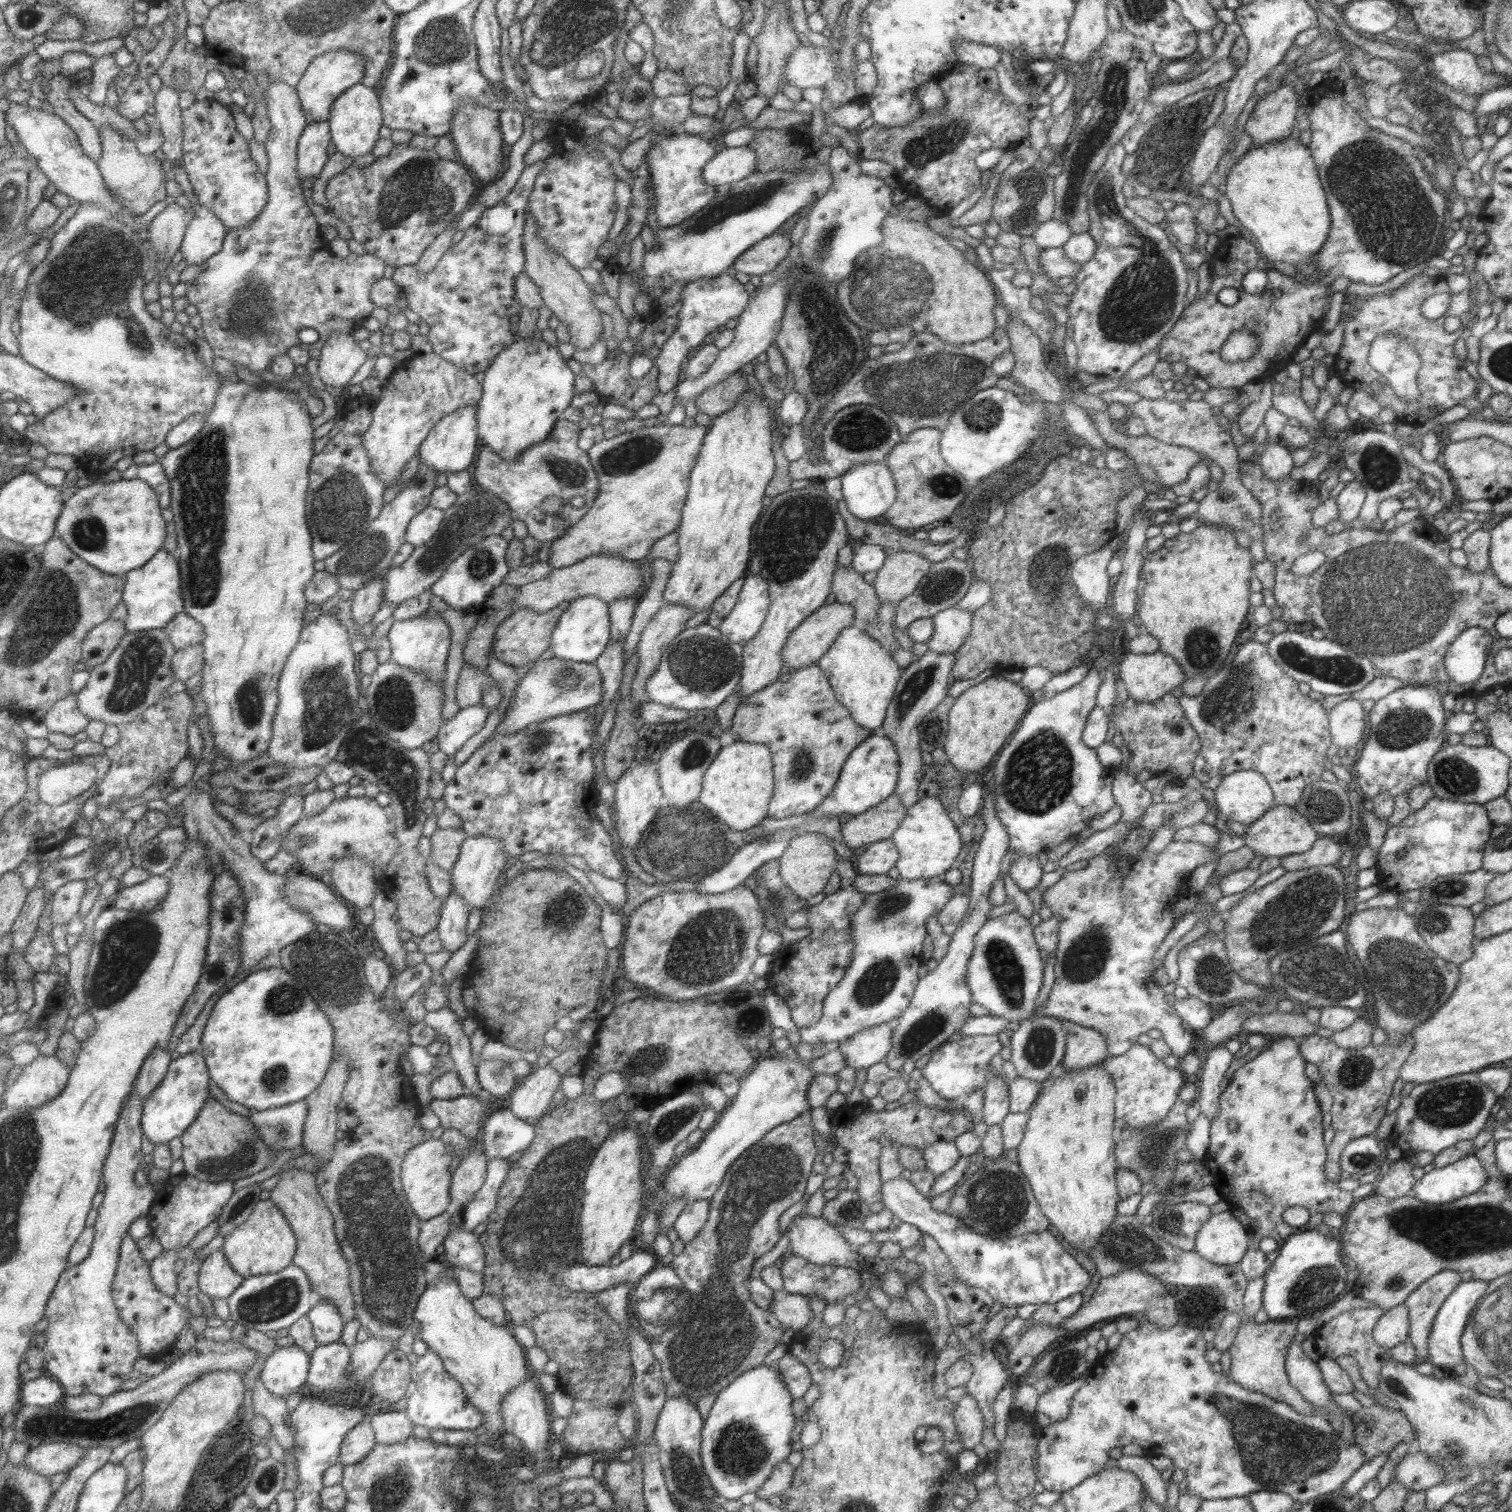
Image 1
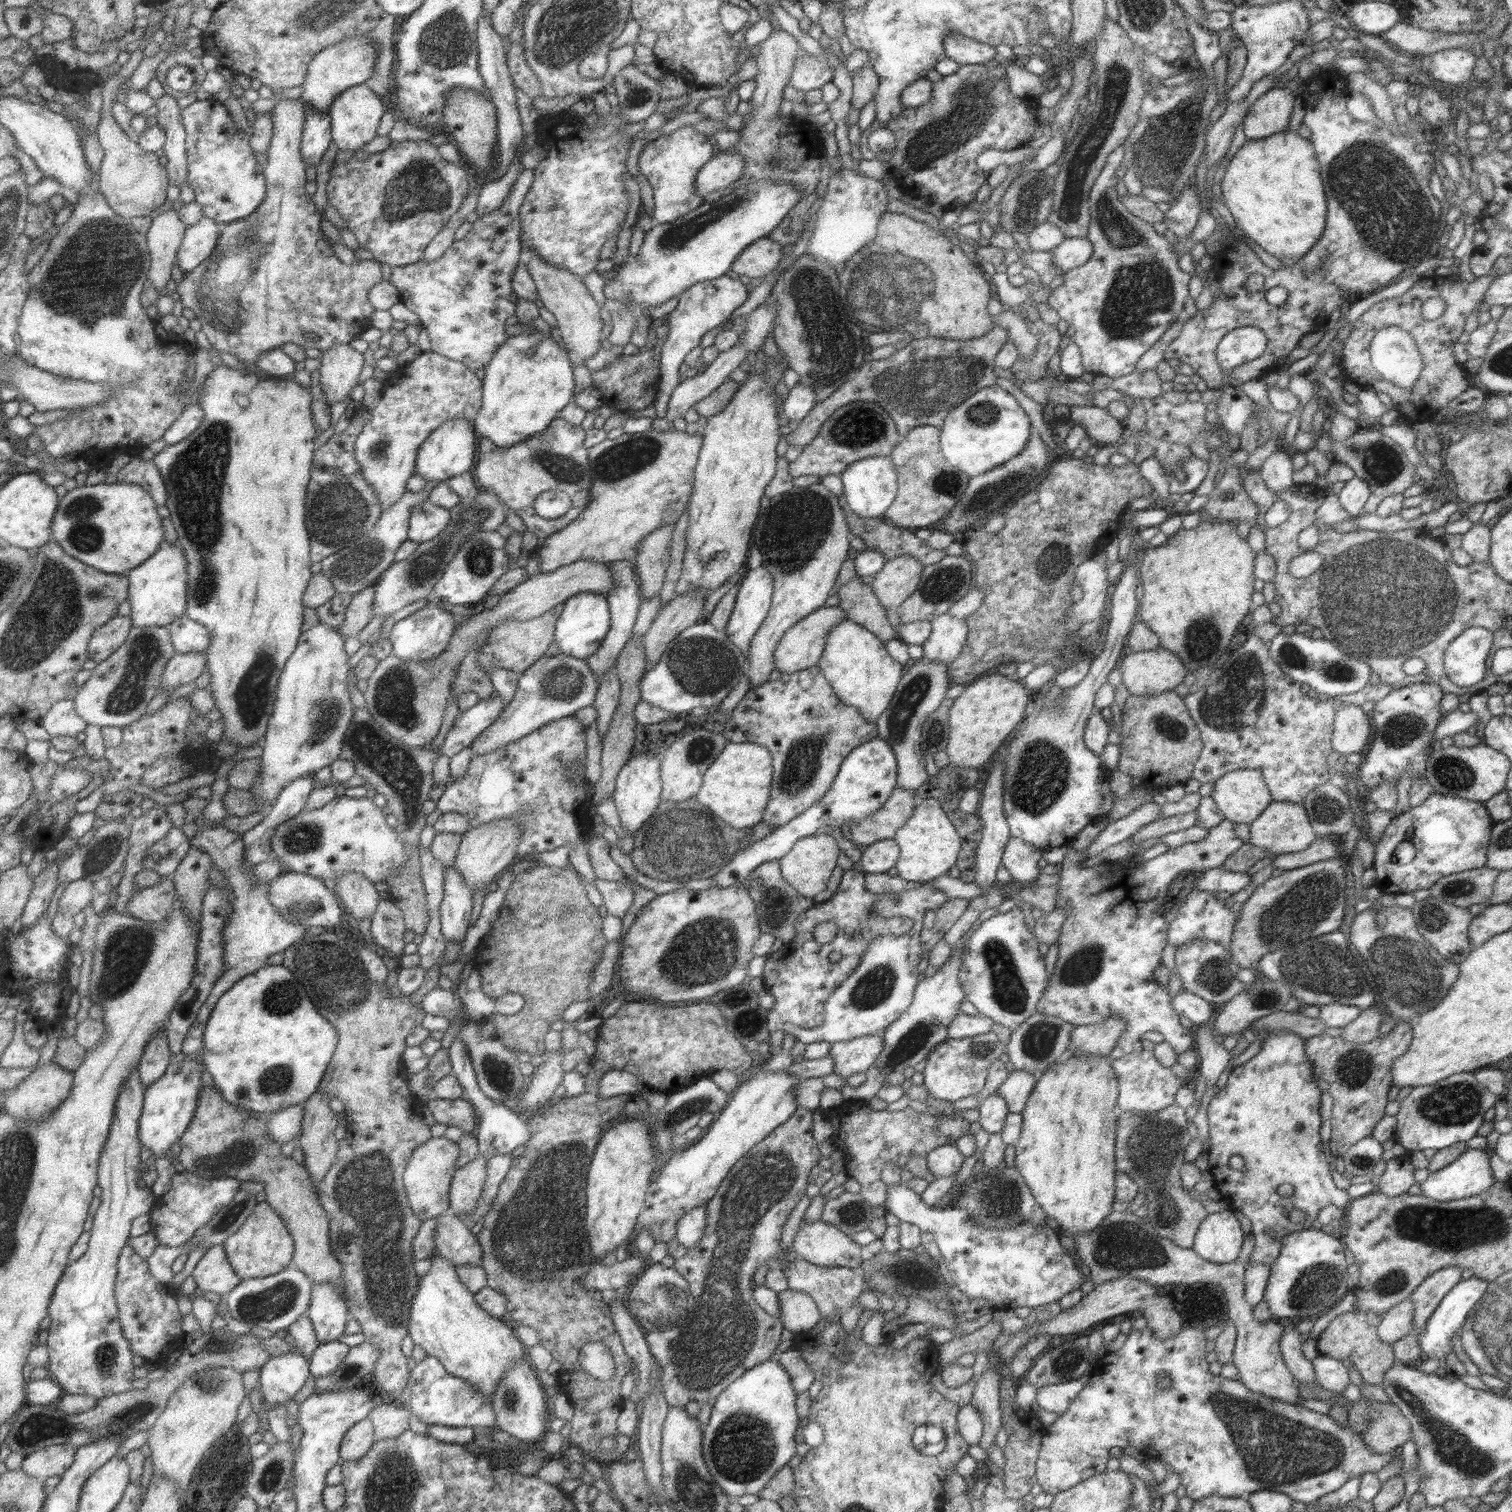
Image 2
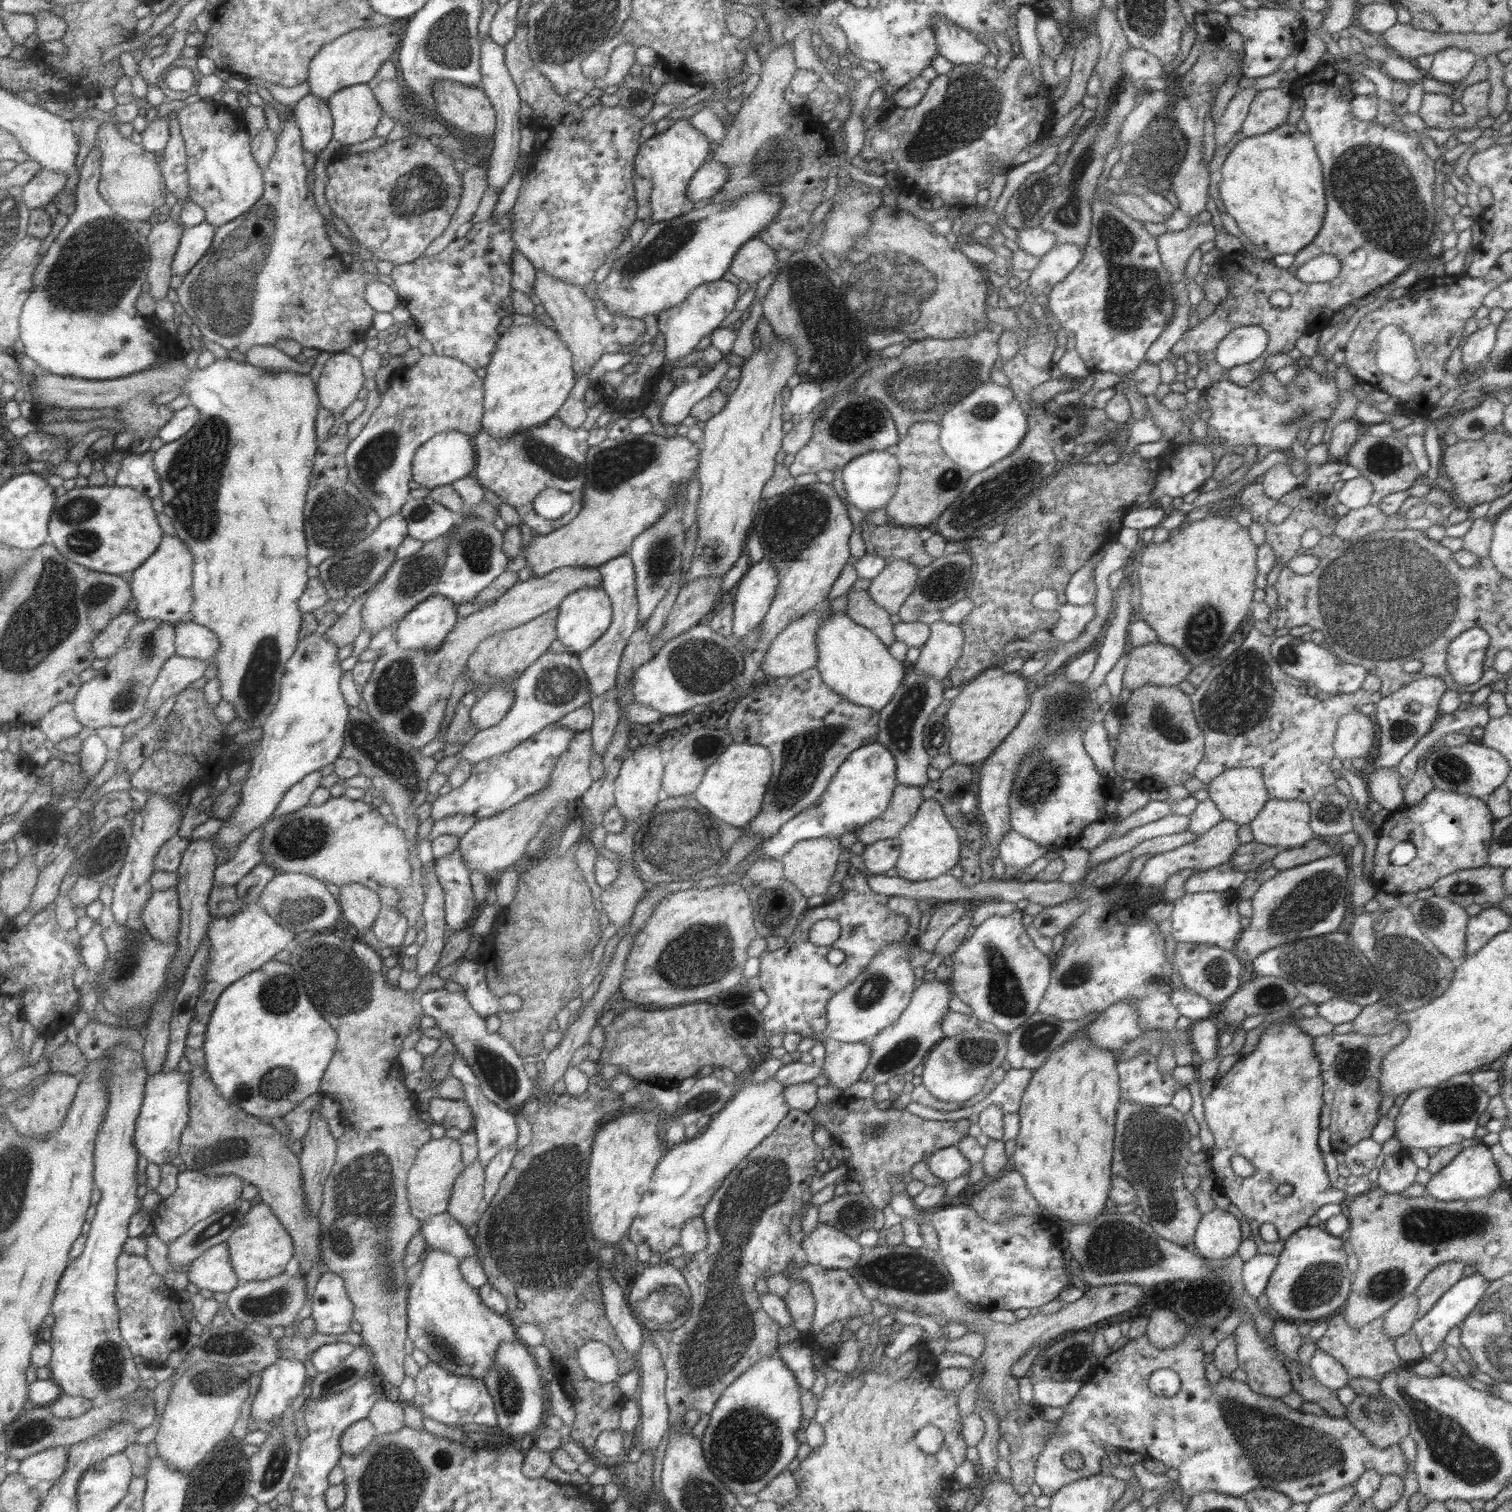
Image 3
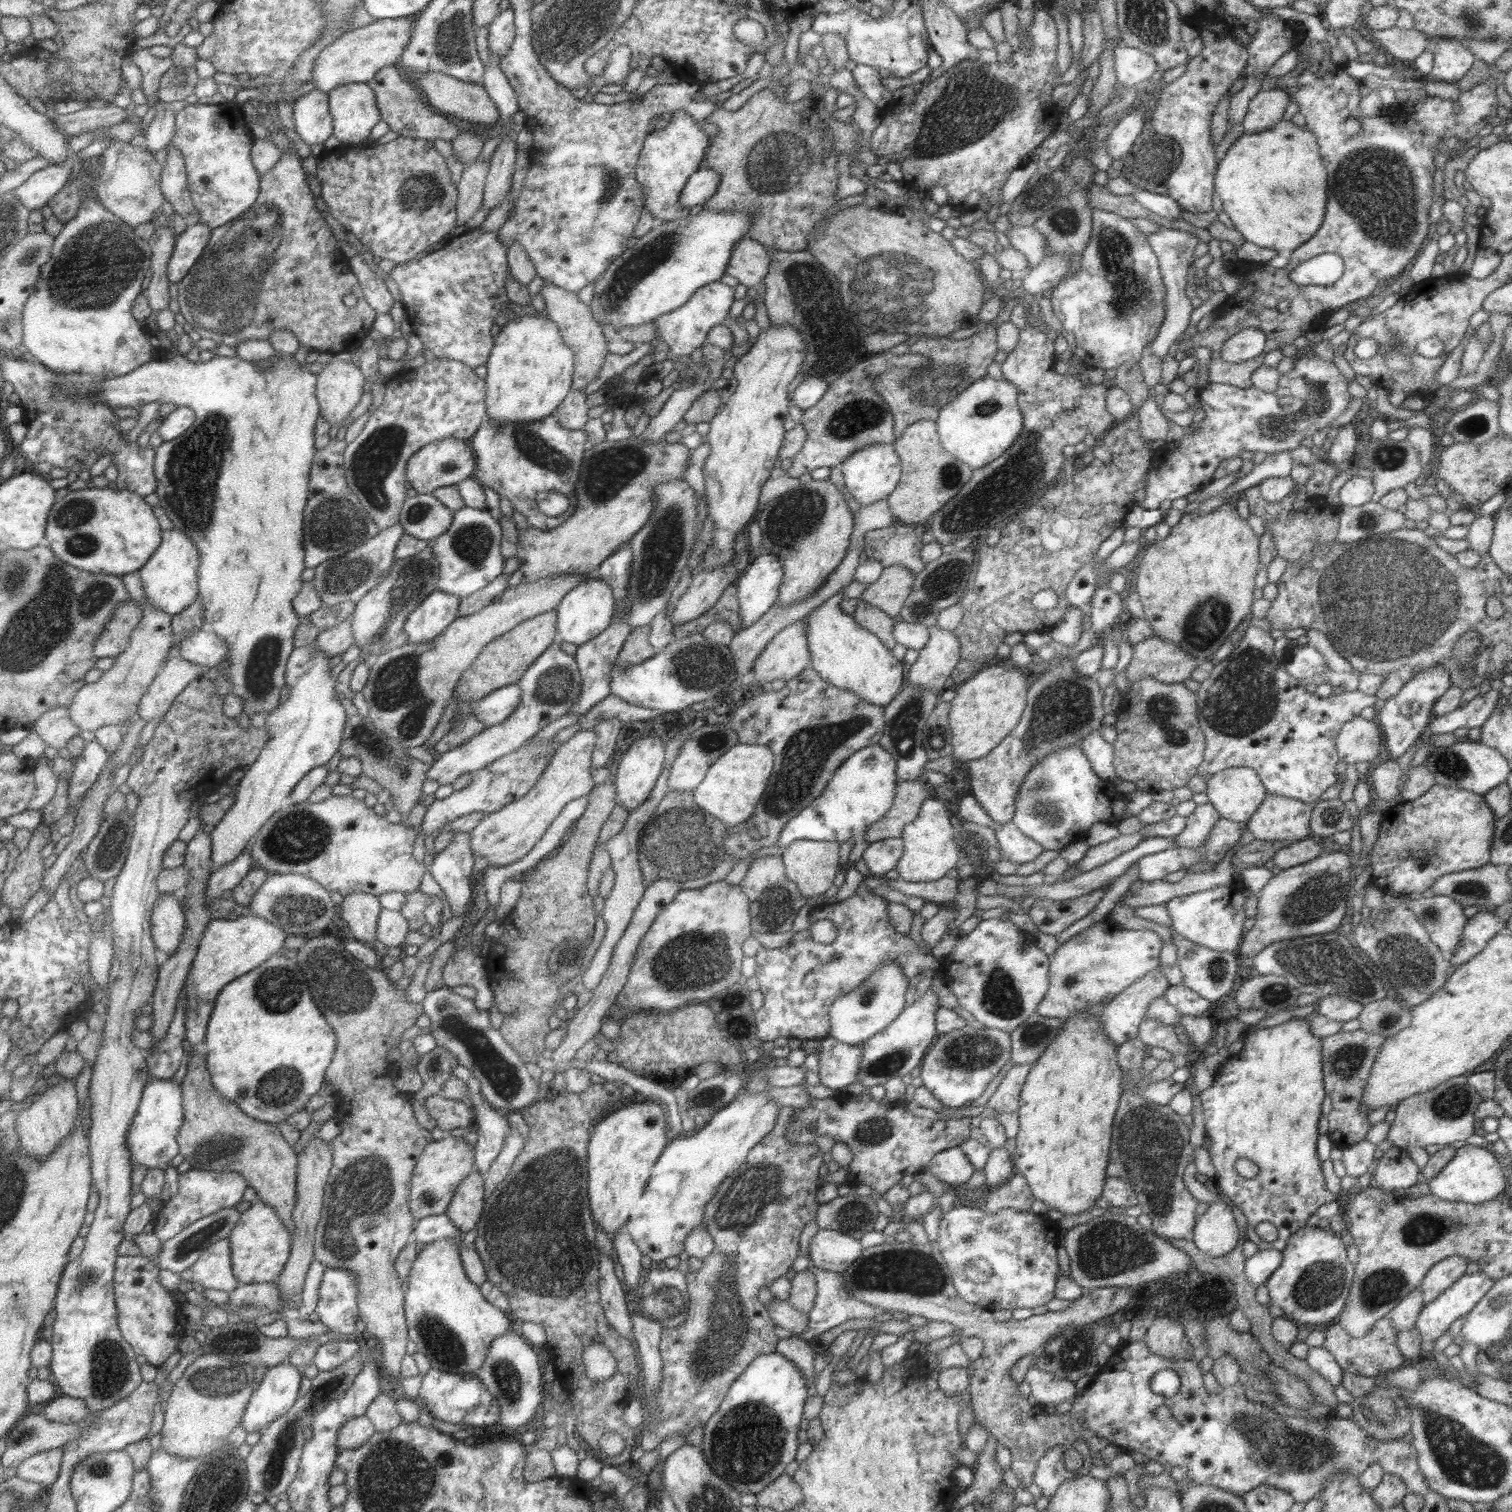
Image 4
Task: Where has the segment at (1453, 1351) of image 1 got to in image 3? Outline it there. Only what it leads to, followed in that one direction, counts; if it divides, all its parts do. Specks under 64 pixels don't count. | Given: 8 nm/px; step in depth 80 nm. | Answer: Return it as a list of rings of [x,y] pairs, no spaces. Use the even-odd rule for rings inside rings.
[[[1477,1272],[1463,1276],[1433,1303],[1433,1306],[1422,1317],[1418,1317],[1413,1323],[1411,1329],[1420,1342],[1424,1356],[1433,1352],[1439,1345],[1443,1345],[1443,1338],[1449,1329],[1463,1321],[1476,1308],[1477,1302],[1485,1295],[1485,1290],[1488,1289],[1489,1285],[1489,1281],[1481,1277]]]

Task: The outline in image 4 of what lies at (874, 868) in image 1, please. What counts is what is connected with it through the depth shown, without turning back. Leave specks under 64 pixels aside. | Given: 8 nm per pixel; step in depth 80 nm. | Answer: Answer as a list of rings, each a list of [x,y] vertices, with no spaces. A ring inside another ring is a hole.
[[[884,838],[869,843],[862,852],[861,866],[865,873],[872,876],[882,876],[896,868],[897,861],[903,852],[903,839]]]

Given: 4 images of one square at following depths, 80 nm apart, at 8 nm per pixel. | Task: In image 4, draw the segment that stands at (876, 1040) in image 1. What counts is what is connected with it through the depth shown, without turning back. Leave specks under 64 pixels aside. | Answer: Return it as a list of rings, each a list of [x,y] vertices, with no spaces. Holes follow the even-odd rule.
[[[831,1036],[821,1038],[819,1041],[820,1052],[817,1054],[819,1070],[819,1085],[829,1090],[844,1090],[845,1087],[857,1080],[857,1070],[861,1062],[861,1046],[850,1046],[834,1040]]]

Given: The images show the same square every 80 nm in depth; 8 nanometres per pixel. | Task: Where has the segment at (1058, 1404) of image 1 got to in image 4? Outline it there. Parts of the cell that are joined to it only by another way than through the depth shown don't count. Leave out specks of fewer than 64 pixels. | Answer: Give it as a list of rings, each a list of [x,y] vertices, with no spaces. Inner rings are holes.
[[[1035,1355],[1024,1375],[1024,1381],[1030,1386],[1030,1395],[1041,1404],[1053,1404],[1075,1397],[1075,1385],[1067,1379],[1060,1379],[1052,1372],[1043,1372],[1035,1366]]]

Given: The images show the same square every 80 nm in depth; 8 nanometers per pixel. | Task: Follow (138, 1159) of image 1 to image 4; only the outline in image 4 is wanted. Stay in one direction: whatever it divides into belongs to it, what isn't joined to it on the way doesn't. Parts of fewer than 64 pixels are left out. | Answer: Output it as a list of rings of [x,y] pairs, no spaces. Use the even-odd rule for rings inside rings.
[[[195,679],[176,698],[169,712],[163,716],[154,730],[153,737],[144,748],[142,759],[131,769],[127,784],[138,795],[140,802],[134,812],[136,831],[132,838],[130,853],[125,866],[113,886],[111,904],[111,931],[114,957],[110,979],[110,989],[106,1024],[103,1034],[103,1048],[99,1050],[97,1062],[92,1065],[92,1079],[89,1085],[92,1102],[91,1154],[92,1173],[95,1187],[99,1192],[99,1205],[95,1219],[86,1236],[86,1247],[80,1257],[72,1259],[66,1266],[54,1310],[57,1317],[53,1322],[52,1343],[54,1355],[50,1370],[62,1395],[80,1398],[87,1402],[91,1411],[104,1411],[119,1401],[131,1396],[143,1382],[141,1366],[137,1362],[136,1350],[124,1337],[119,1324],[119,1308],[116,1303],[116,1262],[119,1258],[119,1244],[125,1239],[123,1224],[131,1212],[131,1192],[133,1192],[133,1168],[131,1151],[127,1138],[133,1119],[137,1116],[145,1087],[150,1082],[145,1051],[133,1040],[137,1033],[139,1010],[155,995],[160,980],[160,965],[163,957],[153,938],[152,916],[157,901],[162,897],[158,887],[158,877],[164,869],[164,860],[169,849],[179,840],[181,830],[191,818],[191,806],[202,794],[224,791],[233,772],[243,771],[255,764],[270,741],[268,730],[254,727],[241,728],[236,717],[227,716],[226,695],[217,694],[215,679]]]

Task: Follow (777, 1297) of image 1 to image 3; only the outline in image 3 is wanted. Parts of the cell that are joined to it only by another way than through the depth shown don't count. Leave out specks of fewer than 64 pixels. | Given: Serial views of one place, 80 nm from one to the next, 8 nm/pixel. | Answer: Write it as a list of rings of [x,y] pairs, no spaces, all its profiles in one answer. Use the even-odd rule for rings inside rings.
[[[793,1282],[782,1299],[792,1318],[791,1328],[796,1333],[805,1331],[813,1323],[814,1314],[814,1298],[811,1295],[811,1290],[807,1288],[807,1284],[805,1282],[803,1284]]]

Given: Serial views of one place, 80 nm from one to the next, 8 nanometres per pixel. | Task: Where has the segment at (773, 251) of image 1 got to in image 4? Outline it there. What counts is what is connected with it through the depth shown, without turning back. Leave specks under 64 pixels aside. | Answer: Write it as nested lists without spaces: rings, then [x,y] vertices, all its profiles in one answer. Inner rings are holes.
[[[749,237],[734,242],[726,264],[725,274],[733,276],[747,289],[761,284],[767,274],[769,252],[767,247]]]

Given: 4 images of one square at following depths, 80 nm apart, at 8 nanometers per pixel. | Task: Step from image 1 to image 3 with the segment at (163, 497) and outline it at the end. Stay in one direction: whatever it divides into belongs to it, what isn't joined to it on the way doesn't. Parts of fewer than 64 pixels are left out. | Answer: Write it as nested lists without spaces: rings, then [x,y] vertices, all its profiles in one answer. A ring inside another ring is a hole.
[[[150,449],[138,454],[125,450],[120,469],[114,478],[116,484],[131,486],[151,498],[159,498],[163,494],[163,486],[155,466],[155,455],[156,451]]]

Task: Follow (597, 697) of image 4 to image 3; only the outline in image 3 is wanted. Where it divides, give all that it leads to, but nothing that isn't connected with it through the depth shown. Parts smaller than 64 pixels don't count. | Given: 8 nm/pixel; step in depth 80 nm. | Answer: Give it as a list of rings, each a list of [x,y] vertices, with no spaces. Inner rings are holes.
[[[627,553],[611,558],[609,562],[597,567],[597,573],[601,575],[601,586],[609,598],[612,609],[610,625],[605,632],[591,645],[585,647],[581,654],[576,654],[579,659],[579,667],[585,673],[587,690],[589,698],[584,702],[585,706],[590,706],[591,700],[599,696],[602,692],[607,692],[616,686],[616,673],[623,655],[625,643],[631,636],[631,633],[638,627],[637,618],[637,600],[635,599],[635,575],[634,569]]]

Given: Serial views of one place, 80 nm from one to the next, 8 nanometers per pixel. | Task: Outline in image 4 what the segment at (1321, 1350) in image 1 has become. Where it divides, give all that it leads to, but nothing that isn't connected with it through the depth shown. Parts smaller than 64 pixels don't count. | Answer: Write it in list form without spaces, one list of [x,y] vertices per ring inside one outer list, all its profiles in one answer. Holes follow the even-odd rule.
[[[1389,1315],[1377,1319],[1370,1330],[1364,1333],[1363,1338],[1351,1338],[1336,1321],[1325,1326],[1323,1333],[1325,1335],[1323,1348],[1326,1348],[1334,1356],[1336,1363],[1345,1372],[1377,1377],[1401,1367],[1401,1362],[1404,1360],[1404,1356],[1397,1348],[1396,1330]]]

